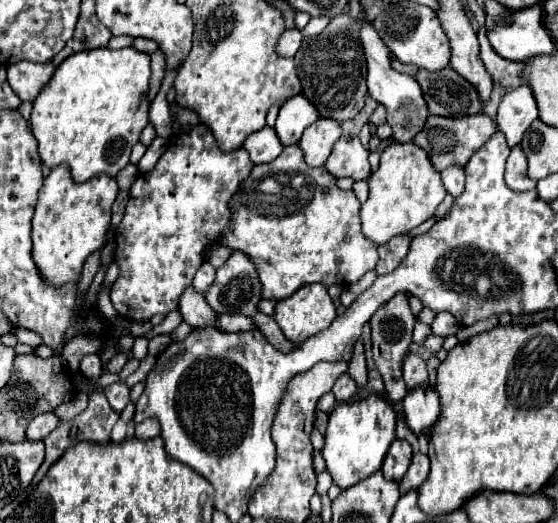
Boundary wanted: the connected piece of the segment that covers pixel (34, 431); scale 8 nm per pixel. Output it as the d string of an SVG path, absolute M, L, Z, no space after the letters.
M49 412L49 414L41 414L41 416L37 416L31 424L29 424L29 428L27 428L27 438L31 438L31 440L43 440L49 432L53 432L57 426L59 426L59 418L53 414L53 412Z

